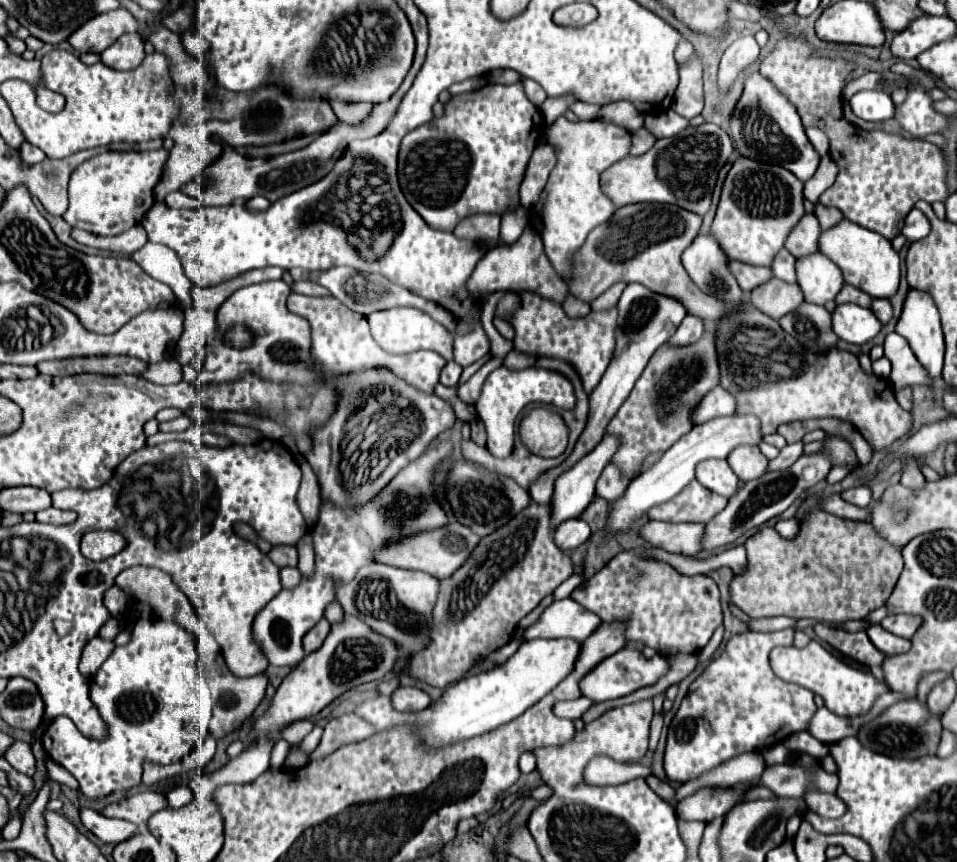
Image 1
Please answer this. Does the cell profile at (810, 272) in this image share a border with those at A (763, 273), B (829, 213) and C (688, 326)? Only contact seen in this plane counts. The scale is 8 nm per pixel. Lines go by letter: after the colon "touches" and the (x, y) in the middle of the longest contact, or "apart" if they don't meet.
A: apart
B: apart
C: apart

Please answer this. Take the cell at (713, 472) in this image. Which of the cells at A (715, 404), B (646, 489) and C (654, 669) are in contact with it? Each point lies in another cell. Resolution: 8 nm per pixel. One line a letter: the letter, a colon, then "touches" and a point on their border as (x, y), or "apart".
A: apart
B: touches (703, 460)
C: apart

